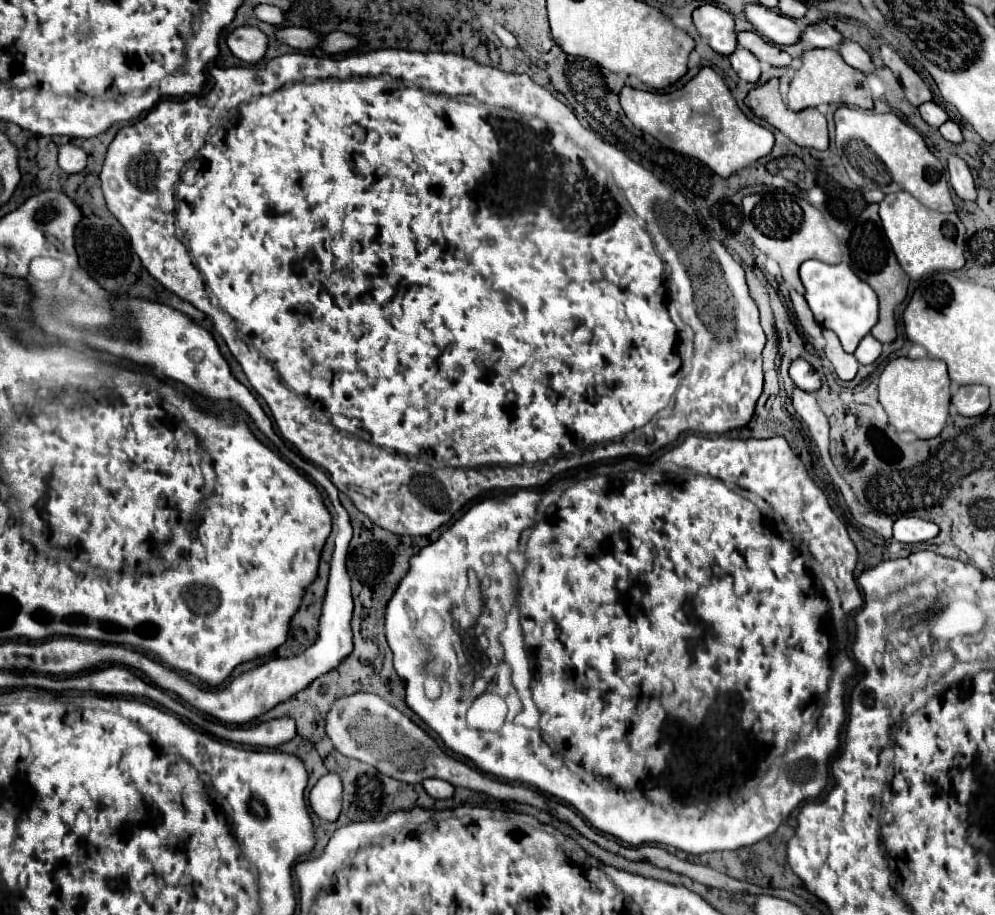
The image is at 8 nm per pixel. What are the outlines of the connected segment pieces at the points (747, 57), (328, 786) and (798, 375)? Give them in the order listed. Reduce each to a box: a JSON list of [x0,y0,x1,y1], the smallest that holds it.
[[729,48,761,84],[309,774,341,822],[789,358,821,392]]

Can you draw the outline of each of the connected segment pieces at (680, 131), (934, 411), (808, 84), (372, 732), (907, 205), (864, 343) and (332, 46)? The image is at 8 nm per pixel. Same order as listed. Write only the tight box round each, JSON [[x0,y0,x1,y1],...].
[[621,68,775,178],[879,358,951,438],[787,48,873,112],[325,692,577,814],[879,192,965,280],[853,334,881,364],[321,32,359,54]]

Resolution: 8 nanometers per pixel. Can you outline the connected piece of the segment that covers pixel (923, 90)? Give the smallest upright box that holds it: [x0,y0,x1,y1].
[881,46,931,106]

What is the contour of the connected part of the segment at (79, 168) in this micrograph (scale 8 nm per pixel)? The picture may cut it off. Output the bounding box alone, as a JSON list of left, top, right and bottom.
[59,144,87,174]

